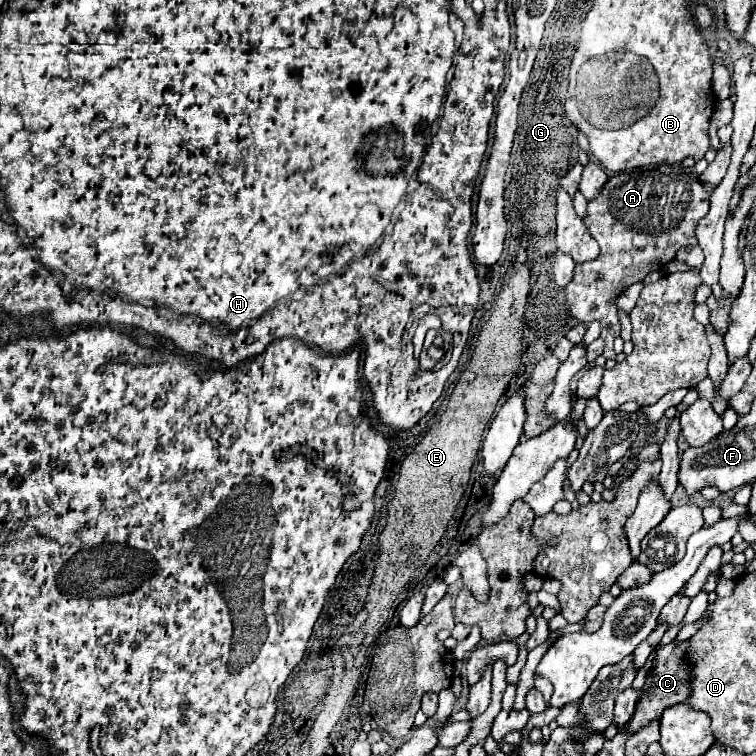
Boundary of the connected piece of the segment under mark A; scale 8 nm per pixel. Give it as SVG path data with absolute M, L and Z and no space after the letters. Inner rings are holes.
M660 165L656 169L648 171L632 171L632 173L618 173L608 179L604 185L604 191L588 203L588 217L584 219L590 235L600 245L600 255L592 263L578 263L572 283L568 283L566 297L570 305L570 313L578 321L600 321L602 323L602 339L606 341L604 357L616 359L614 353L614 339L620 335L620 321L616 315L616 305L612 299L616 299L624 289L628 289L632 283L644 281L644 277L650 271L656 271L670 263L676 257L678 249L692 249L698 245L694 229L696 223L708 213L708 197L710 189L698 181L696 173L692 169L682 169L682 165Z

